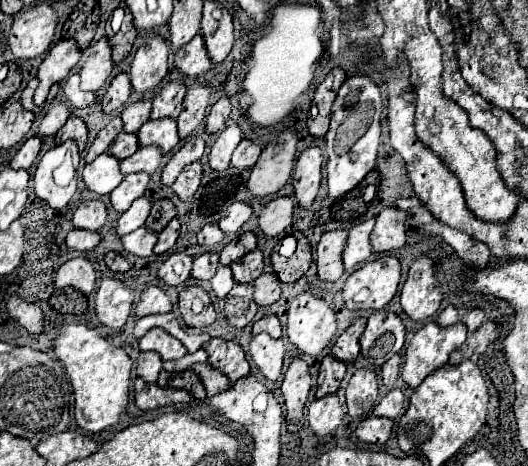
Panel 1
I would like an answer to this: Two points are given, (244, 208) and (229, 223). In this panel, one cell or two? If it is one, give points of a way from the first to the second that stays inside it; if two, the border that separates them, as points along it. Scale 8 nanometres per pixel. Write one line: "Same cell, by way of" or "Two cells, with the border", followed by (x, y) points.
Same cell, by way of (234, 213)

